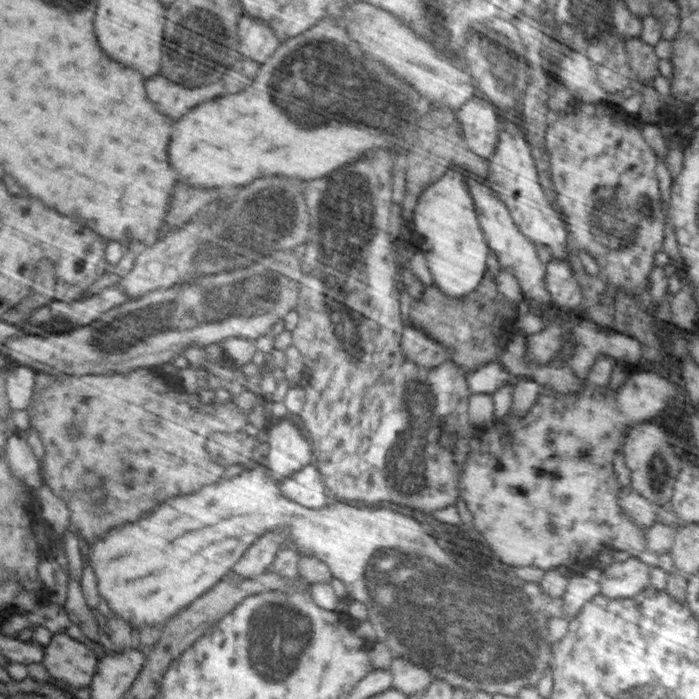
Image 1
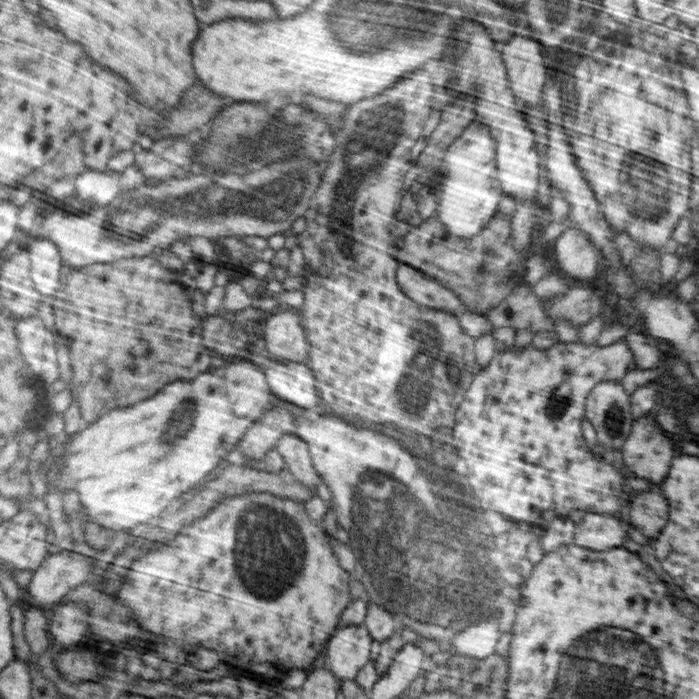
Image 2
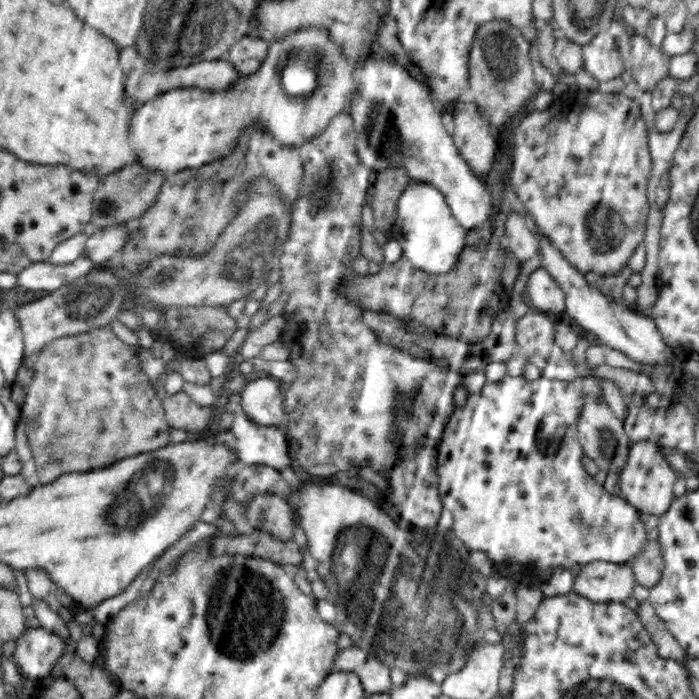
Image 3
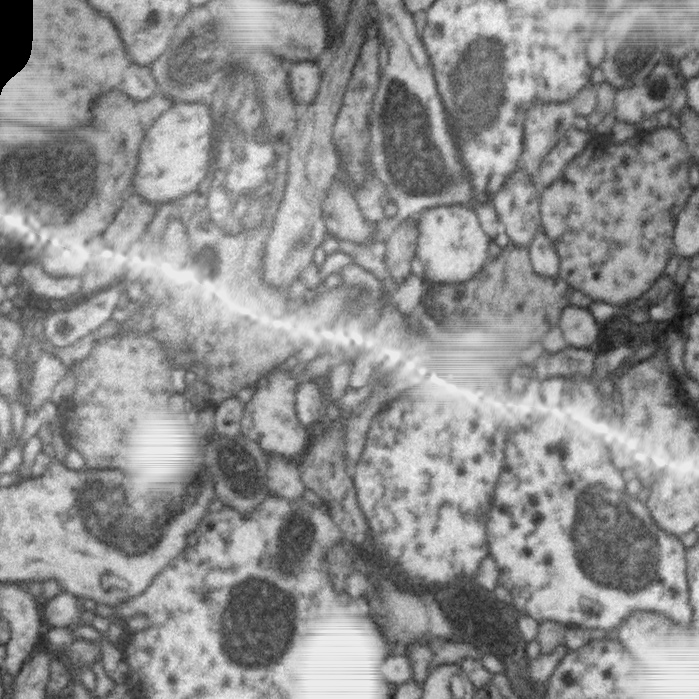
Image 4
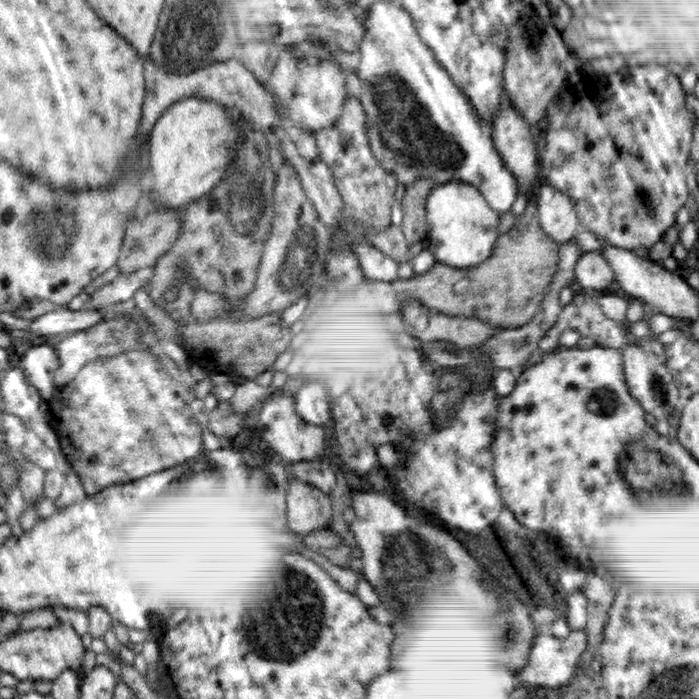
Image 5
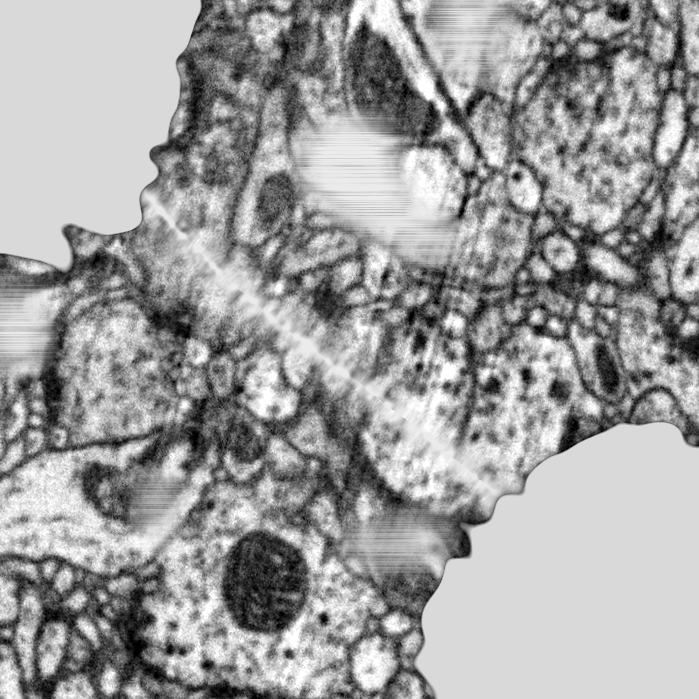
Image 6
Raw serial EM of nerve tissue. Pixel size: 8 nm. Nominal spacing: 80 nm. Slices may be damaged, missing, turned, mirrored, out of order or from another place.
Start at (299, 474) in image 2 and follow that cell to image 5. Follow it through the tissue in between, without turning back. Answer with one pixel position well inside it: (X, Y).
(309, 509)

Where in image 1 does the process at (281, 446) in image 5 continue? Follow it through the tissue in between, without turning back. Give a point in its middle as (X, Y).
(307, 487)

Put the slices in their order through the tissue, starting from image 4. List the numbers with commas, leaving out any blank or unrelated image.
4, 6, 5, 3, 2, 1

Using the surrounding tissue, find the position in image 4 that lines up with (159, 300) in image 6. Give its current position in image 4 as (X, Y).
(176, 333)

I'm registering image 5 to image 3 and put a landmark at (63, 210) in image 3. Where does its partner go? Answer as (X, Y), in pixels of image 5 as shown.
(90, 253)

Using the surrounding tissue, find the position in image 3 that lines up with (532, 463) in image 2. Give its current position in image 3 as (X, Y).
(523, 505)

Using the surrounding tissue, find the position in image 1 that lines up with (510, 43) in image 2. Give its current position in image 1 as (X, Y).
(459, 111)

